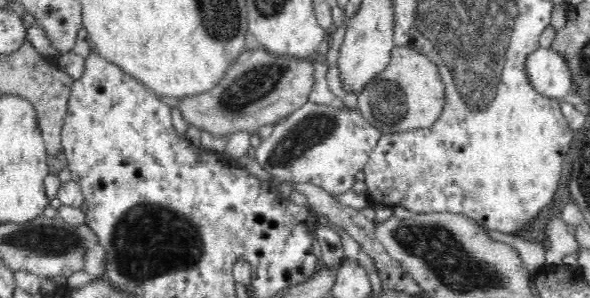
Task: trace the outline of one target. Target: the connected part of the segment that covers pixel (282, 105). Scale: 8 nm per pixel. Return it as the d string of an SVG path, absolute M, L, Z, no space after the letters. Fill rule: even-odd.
M263 48L252 51L243 50L234 65L228 67L223 78L205 92L181 99L181 114L187 122L199 126L201 130L209 130L215 136L233 134L237 130L255 132L260 126L273 124L277 120L288 117L300 109L307 101L311 86L313 86L313 62L311 60L295 60L273 56L273 53ZM265 66L281 68L279 78L269 76L265 84ZM253 76L259 76L259 82L253 86Z

